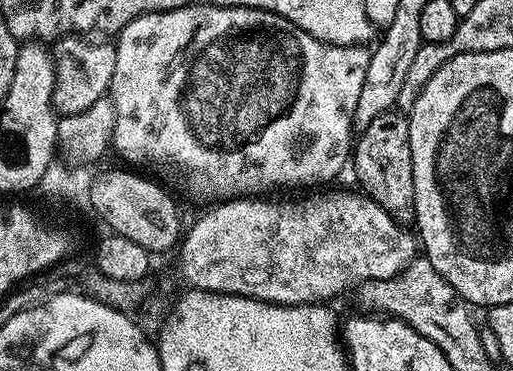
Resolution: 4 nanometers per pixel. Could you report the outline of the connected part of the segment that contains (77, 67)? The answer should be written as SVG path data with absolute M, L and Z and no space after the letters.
M66 34L52 43L51 53L56 68L52 102L58 115L83 112L108 93L111 76L114 74L116 45L107 40L93 42L87 39L82 35Z

